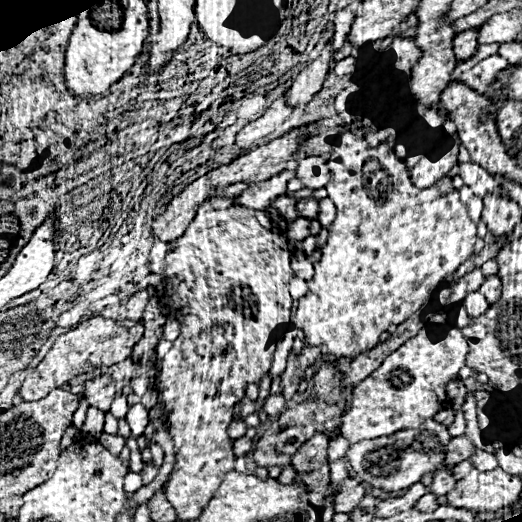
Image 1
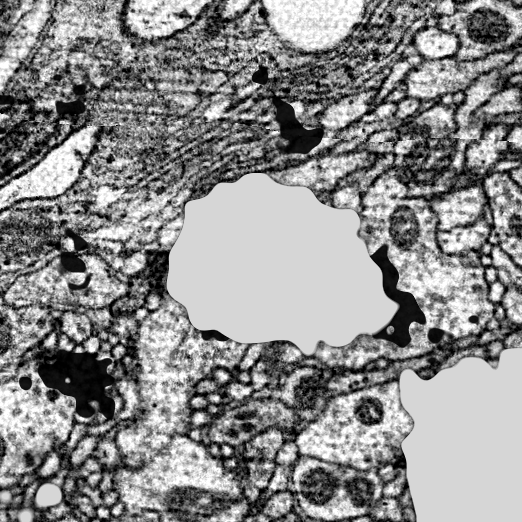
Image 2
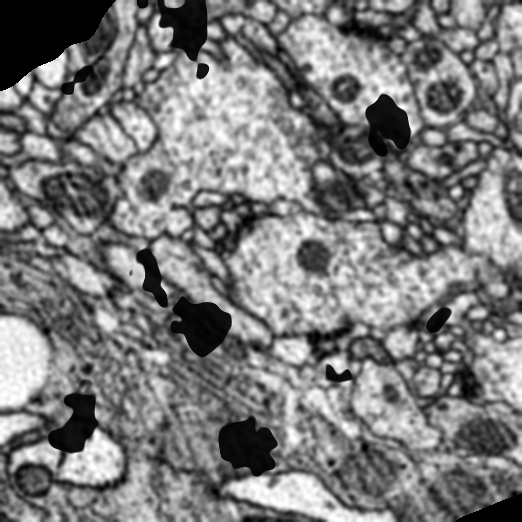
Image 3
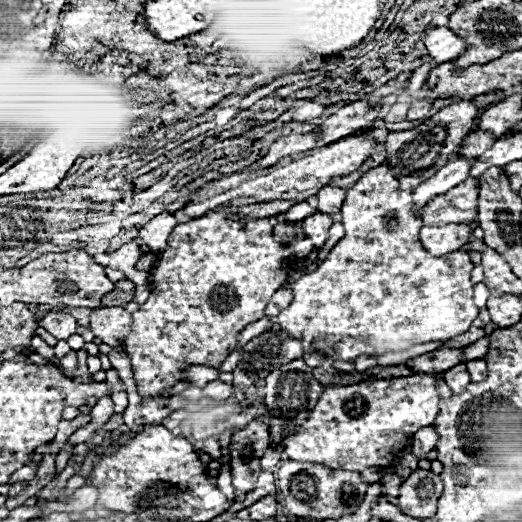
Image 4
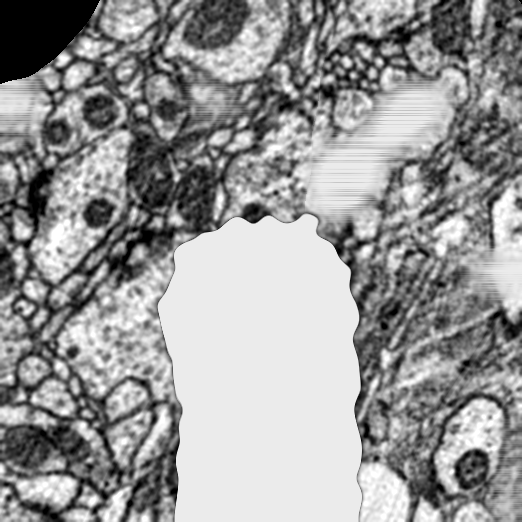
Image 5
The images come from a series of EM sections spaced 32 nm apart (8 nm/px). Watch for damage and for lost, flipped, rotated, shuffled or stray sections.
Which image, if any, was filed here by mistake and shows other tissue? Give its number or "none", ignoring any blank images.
none

